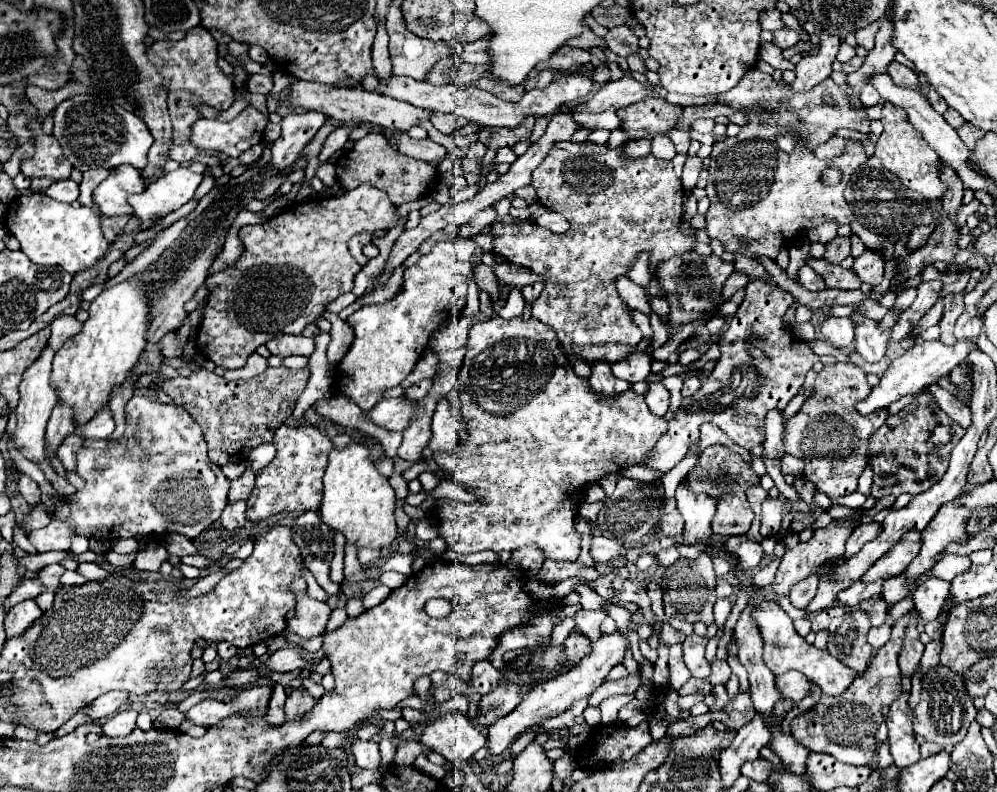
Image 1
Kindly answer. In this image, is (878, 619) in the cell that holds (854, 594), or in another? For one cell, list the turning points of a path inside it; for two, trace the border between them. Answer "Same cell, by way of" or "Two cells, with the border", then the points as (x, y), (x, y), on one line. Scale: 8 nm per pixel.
Two cells, with the border (855, 607), (858, 606), (862, 601), (871, 599), (873, 596), (881, 596)

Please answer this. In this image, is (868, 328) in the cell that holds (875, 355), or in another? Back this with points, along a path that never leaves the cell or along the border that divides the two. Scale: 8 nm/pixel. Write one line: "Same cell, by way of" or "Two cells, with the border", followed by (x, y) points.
Same cell, by way of (878, 353)

